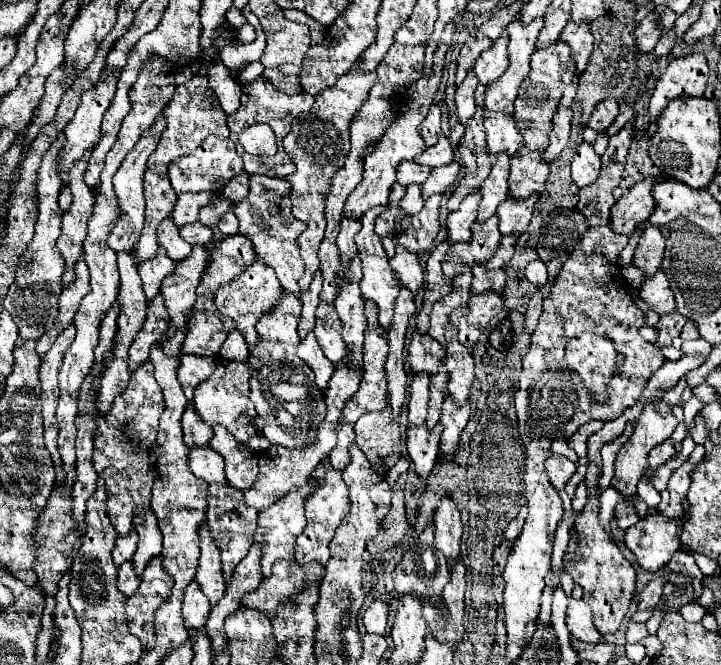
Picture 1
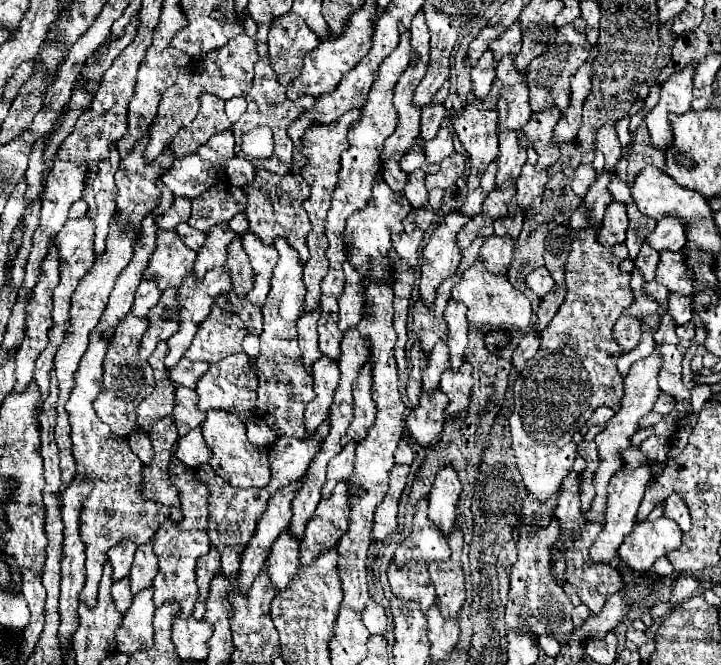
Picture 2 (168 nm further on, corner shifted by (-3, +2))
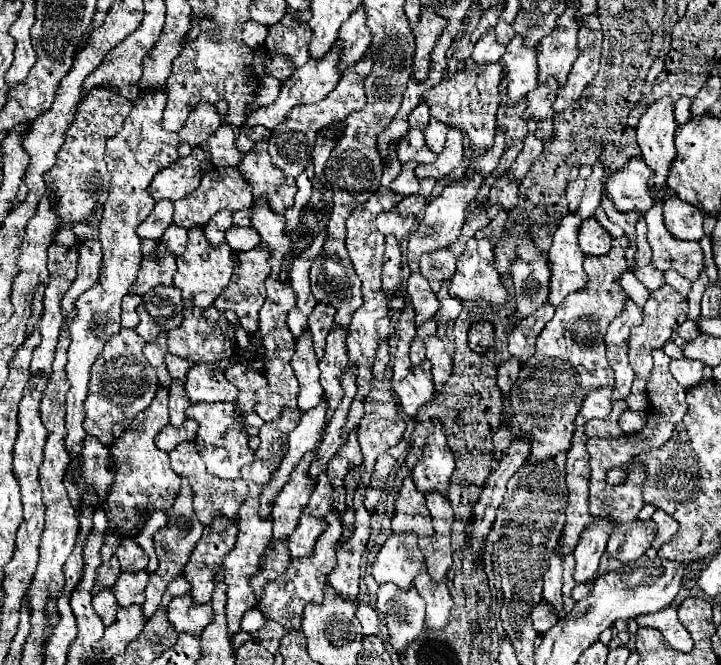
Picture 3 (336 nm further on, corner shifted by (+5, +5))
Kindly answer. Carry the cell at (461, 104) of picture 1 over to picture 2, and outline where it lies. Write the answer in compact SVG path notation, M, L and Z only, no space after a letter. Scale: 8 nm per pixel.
M491 50L483 52L483 56L479 58L479 62L473 66L471 70L471 78L473 78L473 92L475 98L485 98L491 90L491 84L495 80L495 58L491 54Z

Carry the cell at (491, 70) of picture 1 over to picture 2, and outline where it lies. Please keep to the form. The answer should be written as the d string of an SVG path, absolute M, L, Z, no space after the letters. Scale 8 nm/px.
M519 22L509 26L509 30L505 30L489 48L495 54L495 60L501 60L507 54L513 54L513 56L519 54L519 50L521 50L521 26L519 26Z

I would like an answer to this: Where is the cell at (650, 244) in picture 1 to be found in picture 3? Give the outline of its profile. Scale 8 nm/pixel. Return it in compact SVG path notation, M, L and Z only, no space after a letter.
M677 197L663 203L665 227L675 239L699 241L703 233L703 211L695 205L689 205Z

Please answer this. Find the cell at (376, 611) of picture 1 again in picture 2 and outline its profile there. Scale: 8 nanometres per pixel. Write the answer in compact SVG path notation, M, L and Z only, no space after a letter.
M375 602L367 604L367 608L363 610L363 620L371 634L387 632L387 616L385 616L385 608L381 604L375 604Z

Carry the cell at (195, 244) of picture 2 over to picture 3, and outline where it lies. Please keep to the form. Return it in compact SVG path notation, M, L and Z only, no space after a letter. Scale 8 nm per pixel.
M169 225L167 227L167 231L163 233L163 237L161 237L161 241L163 243L167 243L167 247L171 247L171 251L175 253L175 255L183 255L183 251L187 249L187 229L183 229L183 227L179 227L179 225Z

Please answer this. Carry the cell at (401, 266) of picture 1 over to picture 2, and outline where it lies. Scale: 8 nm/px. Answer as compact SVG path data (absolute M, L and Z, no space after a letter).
M415 230L415 232L411 232L411 234L399 232L399 234L393 234L393 236L391 236L395 252L397 252L403 260L407 260L409 266L417 266L417 252L419 252L421 238L423 238L423 232L421 232L421 230Z

